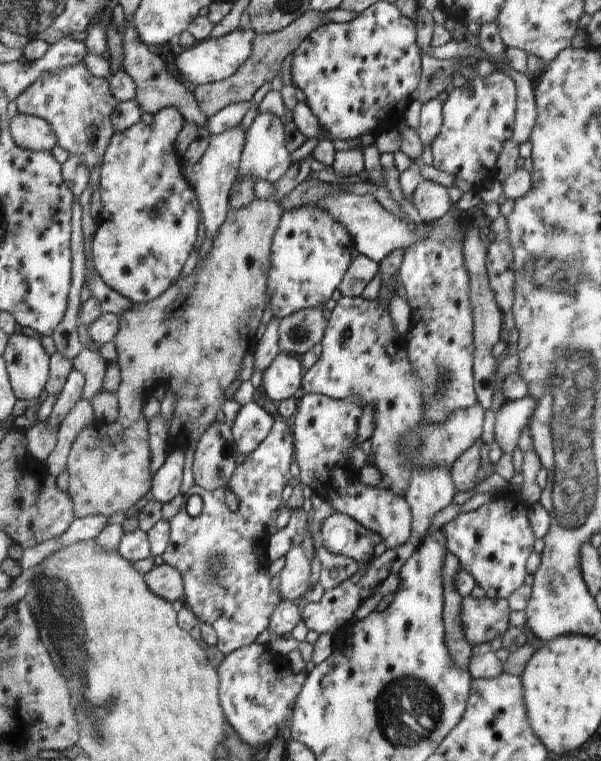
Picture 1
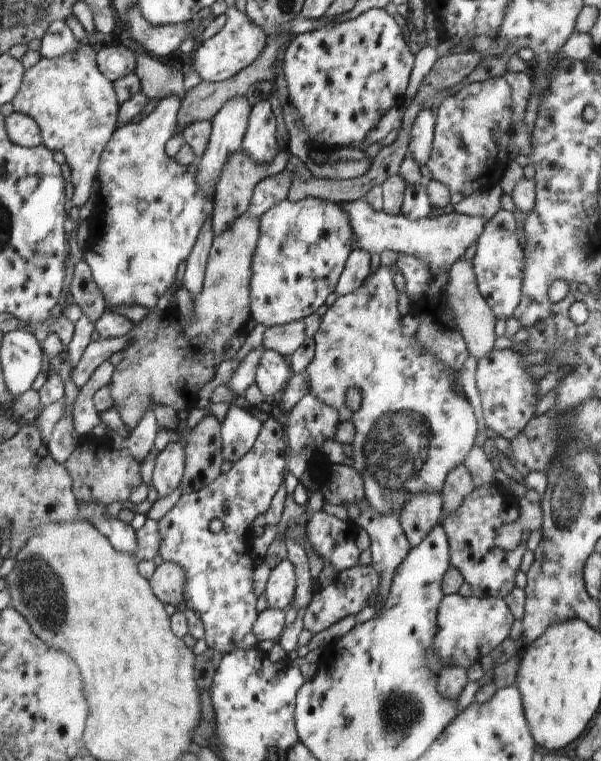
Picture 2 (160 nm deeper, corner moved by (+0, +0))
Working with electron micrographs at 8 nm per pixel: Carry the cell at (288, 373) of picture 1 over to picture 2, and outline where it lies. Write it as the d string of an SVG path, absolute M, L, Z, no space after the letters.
M264 349L262 358L258 362L255 385L268 401L276 402L292 375L286 357L282 357L274 350Z

